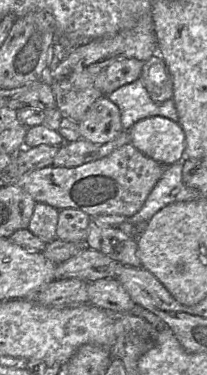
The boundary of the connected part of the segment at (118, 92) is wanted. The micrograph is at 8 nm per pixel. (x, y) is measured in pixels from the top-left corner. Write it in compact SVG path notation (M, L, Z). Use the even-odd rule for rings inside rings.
M140 78L103 96L107 96L118 106L123 129L130 129L139 120L151 116L179 121L174 100L171 98L164 102L153 101Z

